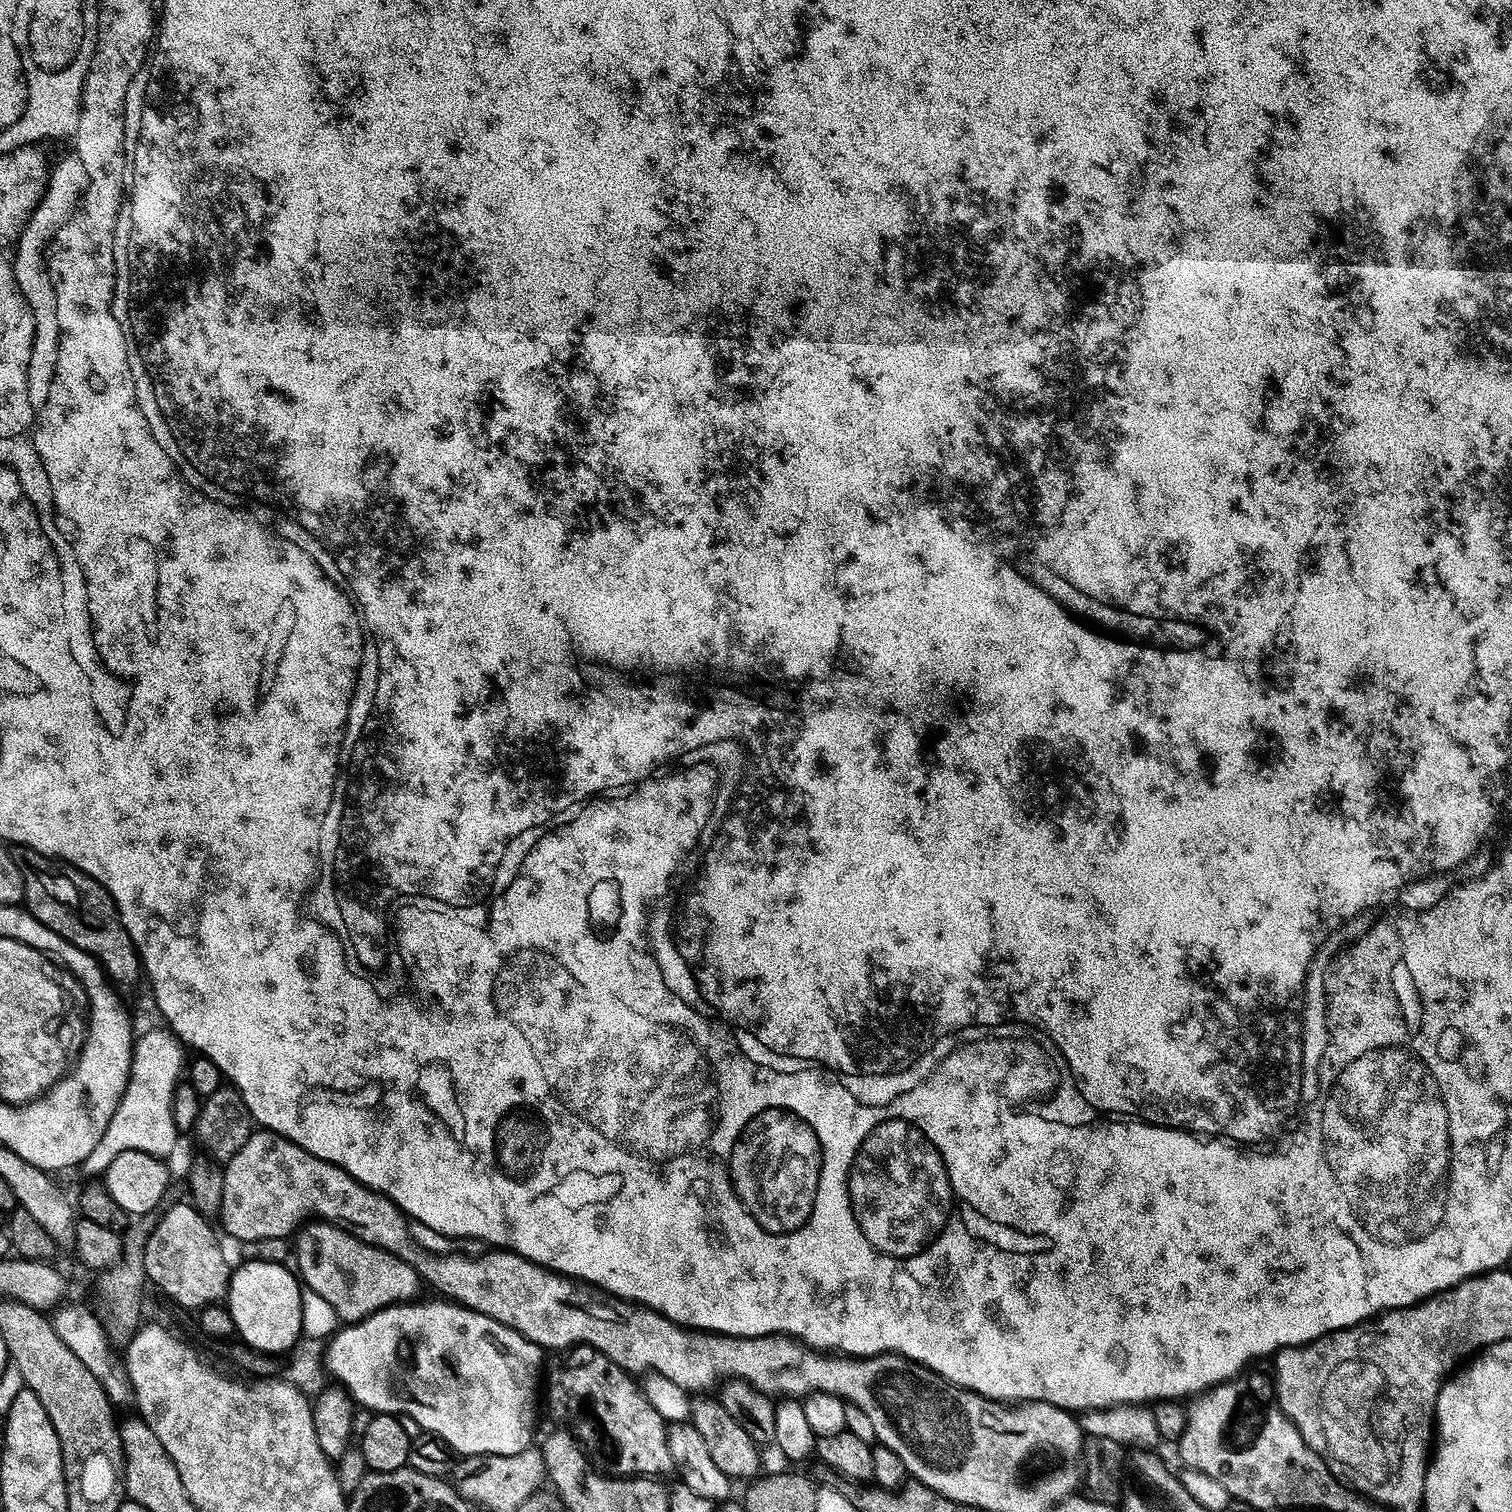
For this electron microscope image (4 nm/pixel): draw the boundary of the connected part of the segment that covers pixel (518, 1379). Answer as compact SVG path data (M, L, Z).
M432 1298L422 1302L420 1300L409 1301L403 1304L392 1304L390 1307L376 1311L366 1319L341 1327L334 1332L327 1341L326 1366L337 1377L335 1378L345 1389L353 1401L363 1409L374 1414L405 1416L418 1424L421 1431L442 1438L452 1451L460 1456L482 1456L486 1454L518 1454L522 1450L531 1447L534 1434L534 1412L536 1410L536 1386L538 1384L538 1372L544 1364L544 1352L537 1344L530 1342L524 1335L510 1330L494 1318L488 1315L478 1314L472 1308L467 1308L455 1301L444 1298Z

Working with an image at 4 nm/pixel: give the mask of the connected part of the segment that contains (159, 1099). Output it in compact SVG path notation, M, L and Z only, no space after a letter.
M167 1027L152 1028L144 1037L135 1041L132 1049L132 1069L128 1085L106 1126L106 1134L90 1150L84 1159L82 1171L88 1178L99 1177L126 1150L142 1150L151 1156L167 1157L167 1152L176 1144L178 1133L174 1126L172 1099L177 1084L181 1083L186 1068L185 1045L179 1036Z

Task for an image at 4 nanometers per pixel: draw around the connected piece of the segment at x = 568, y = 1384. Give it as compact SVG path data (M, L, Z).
M585 1344L575 1345L553 1356L556 1357L552 1361L547 1361L546 1374L548 1370L548 1408L554 1419L568 1420L573 1416L574 1419L580 1420L583 1416L589 1416L600 1427L601 1434L612 1443L612 1448L616 1451L616 1468L620 1471L617 1473L625 1477L664 1478L668 1471L673 1471L666 1421L650 1406L637 1383L632 1382L633 1377L629 1373L610 1358L606 1358L606 1354Z

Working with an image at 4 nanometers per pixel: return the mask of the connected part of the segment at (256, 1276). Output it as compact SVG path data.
M246 1260L237 1265L232 1268L226 1297L235 1335L254 1352L291 1353L302 1336L302 1284L297 1273L287 1263Z

